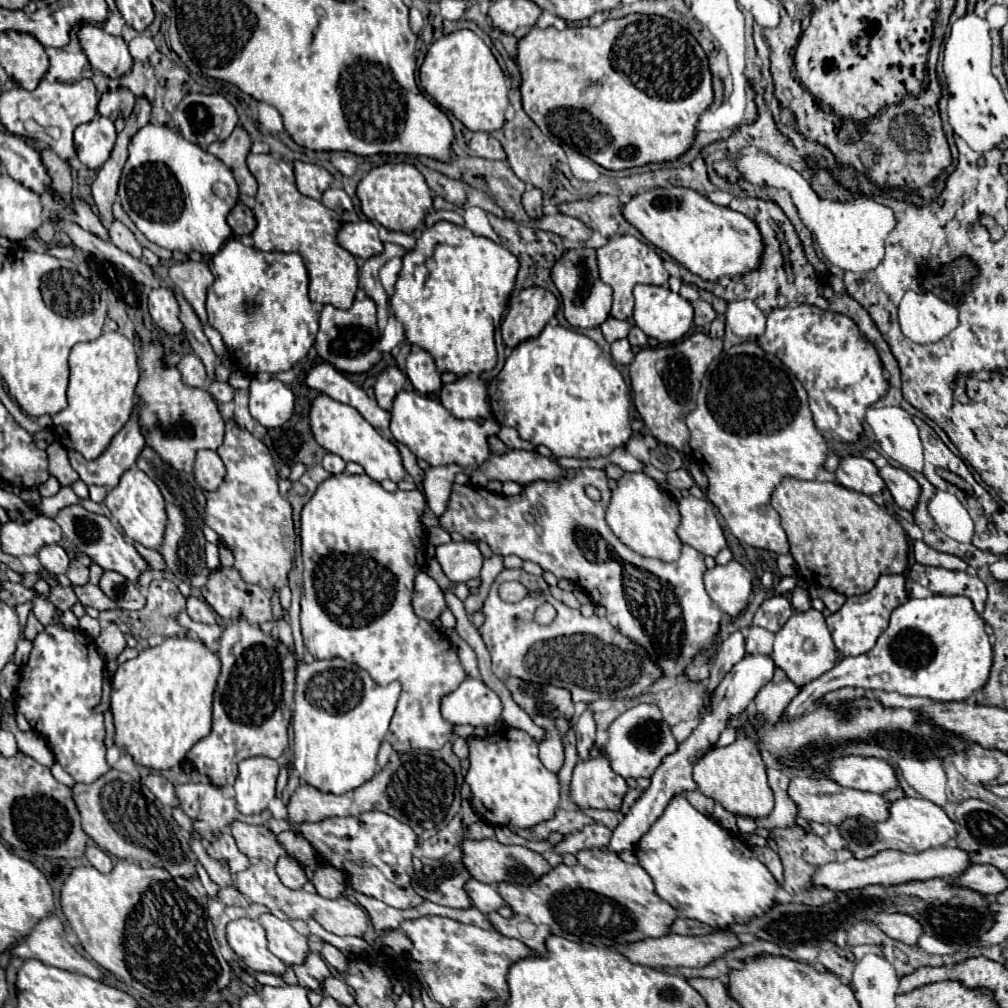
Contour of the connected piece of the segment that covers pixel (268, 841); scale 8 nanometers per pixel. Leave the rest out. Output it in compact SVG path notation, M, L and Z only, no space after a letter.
M233 821L229 829L233 839L237 841L237 847L251 859L267 859L269 863L275 863L281 855L287 855L267 827Z

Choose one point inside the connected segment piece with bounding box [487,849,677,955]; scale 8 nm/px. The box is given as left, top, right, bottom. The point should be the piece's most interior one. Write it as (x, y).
(608, 901)

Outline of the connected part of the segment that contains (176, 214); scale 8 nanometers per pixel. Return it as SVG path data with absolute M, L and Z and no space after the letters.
M149 123L131 139L129 159L119 181L119 201L151 243L185 255L191 251L215 255L231 237L225 219L237 205L237 195L231 169L169 127Z

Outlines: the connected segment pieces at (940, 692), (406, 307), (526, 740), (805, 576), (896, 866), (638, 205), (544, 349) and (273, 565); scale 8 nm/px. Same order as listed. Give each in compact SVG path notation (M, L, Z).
M929 595L927 599L909 599L891 613L889 627L877 637L871 651L845 657L829 673L805 685L781 717L801 717L801 713L807 713L825 693L841 687L897 691L933 701L965 701L987 683L991 663L993 651L989 635L985 633L985 621L977 615L967 597Z
M439 221L433 227L427 227L417 239L417 245L405 253L403 269L389 303L395 317L405 327L407 341L429 351L441 373L453 371L457 375L467 375L491 371L497 363L493 341L495 327L507 309L507 299L513 291L517 269L517 257L513 257L513 253L509 253L509 249L501 243L489 241L487 237L477 237L469 233L469 229L449 221Z
M497 729L489 737L469 737L469 771L465 781L471 787L471 805L489 825L533 827L555 815L561 799L557 773L543 767L537 757L537 741L521 729Z
M785 477L771 495L771 505L781 517L781 525L787 533L791 557L797 563L797 575L809 587L833 589L845 597L869 593L881 575L897 575L907 569L909 541L901 525L873 501L873 497L845 489L837 483L823 481L799 481Z
M935 847L921 853L901 853L901 851L881 851L869 859L849 859L843 863L827 863L817 869L813 877L813 885L835 889L835 891L851 891L867 885L897 885L911 879L935 879L935 877L955 877L963 873L971 865L969 855L957 847Z
M671 187L635 195L631 197L631 201L621 205L621 215L647 241L667 251L691 273L709 281L717 281L719 277L743 275L755 269L763 253L759 229L751 219L729 207L719 207L691 189Z
M555 318L545 326L539 337L523 341L513 349L501 373L489 383L489 399L493 417L499 425L513 427L523 441L549 447L555 457L607 457L615 447L623 447L631 437L631 391L619 369L615 369L611 359L603 355L601 347L593 339L561 327Z
M227 421L225 441L217 453L225 463L227 475L217 491L205 491L207 525L233 553L235 567L247 583L255 583L263 589L281 589L293 567L295 527L291 519L291 505L283 495L279 495L277 471L269 449L249 431Z

